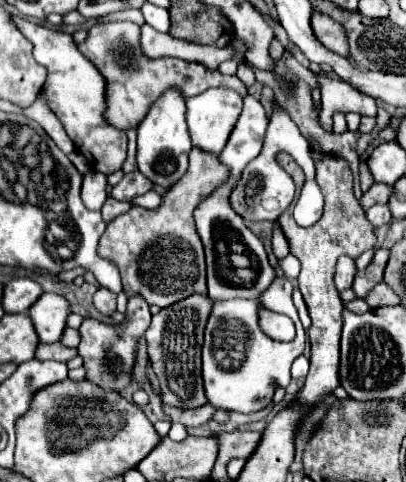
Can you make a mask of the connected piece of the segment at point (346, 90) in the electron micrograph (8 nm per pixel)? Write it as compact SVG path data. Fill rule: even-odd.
M318 74L318 78L322 84L322 114L318 122L324 130L332 132L332 116L336 112L358 112L360 116L376 116L378 106L372 96L358 92L344 80L332 80L324 74Z

